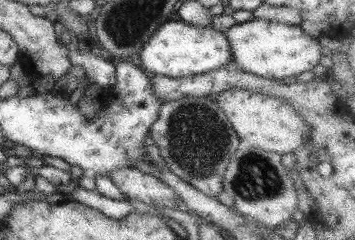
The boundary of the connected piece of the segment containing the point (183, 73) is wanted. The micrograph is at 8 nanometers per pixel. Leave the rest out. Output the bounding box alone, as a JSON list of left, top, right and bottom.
[138,19,232,79]

